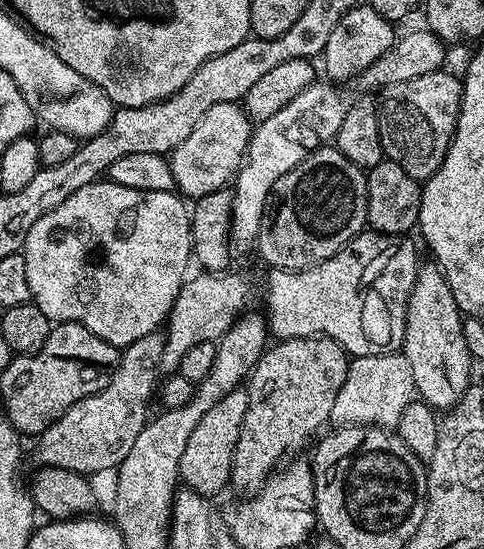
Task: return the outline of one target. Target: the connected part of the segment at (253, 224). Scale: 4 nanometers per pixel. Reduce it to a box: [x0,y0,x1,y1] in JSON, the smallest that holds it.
[231,80,348,255]

